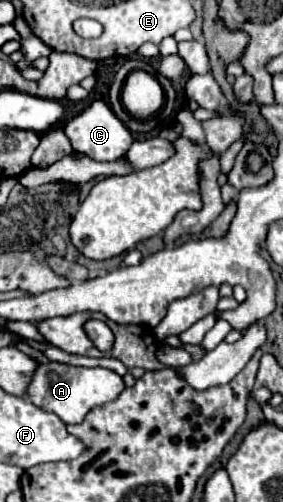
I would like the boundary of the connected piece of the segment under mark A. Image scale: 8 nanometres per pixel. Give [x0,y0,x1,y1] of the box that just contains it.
[27,364,125,424]

